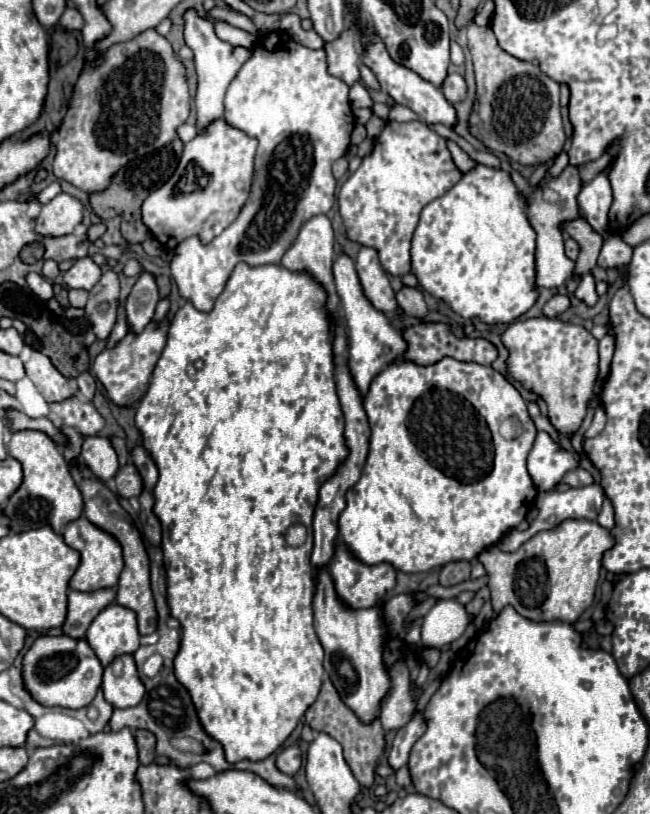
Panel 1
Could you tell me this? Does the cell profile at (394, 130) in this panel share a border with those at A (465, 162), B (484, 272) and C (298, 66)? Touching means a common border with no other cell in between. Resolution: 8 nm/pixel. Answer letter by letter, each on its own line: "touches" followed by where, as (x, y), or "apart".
A: touches (452, 157)
B: touches (419, 219)
C: touches (335, 193)

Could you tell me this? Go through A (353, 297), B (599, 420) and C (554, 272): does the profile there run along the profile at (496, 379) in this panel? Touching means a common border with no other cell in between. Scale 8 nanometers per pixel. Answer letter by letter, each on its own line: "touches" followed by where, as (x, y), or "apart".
A: touches (377, 374)
B: apart
C: apart

